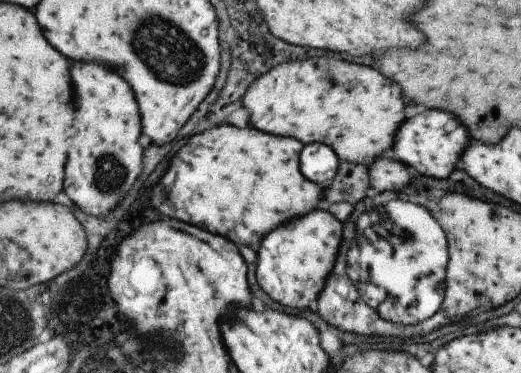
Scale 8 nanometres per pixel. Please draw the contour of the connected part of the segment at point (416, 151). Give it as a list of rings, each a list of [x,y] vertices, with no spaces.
[[[425,110],[403,120],[403,124],[397,128],[391,146],[391,157],[403,165],[415,168],[423,176],[445,178],[449,172],[460,167],[461,156],[470,142],[467,130],[454,115],[441,110]]]

